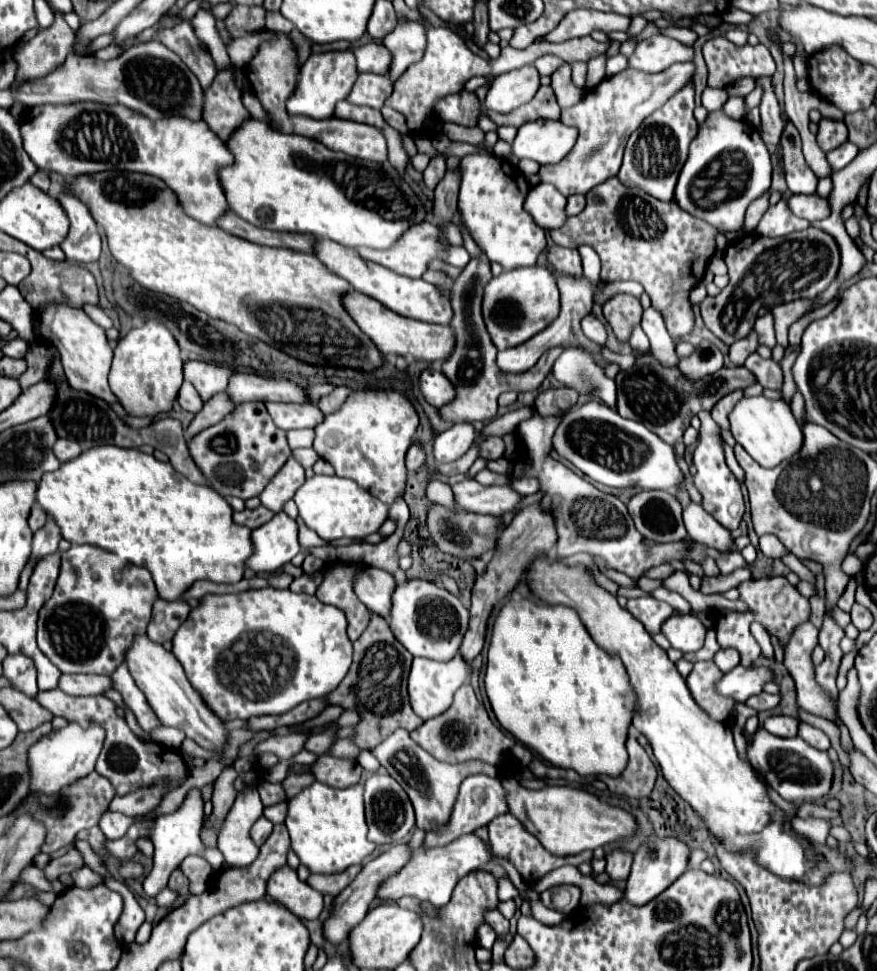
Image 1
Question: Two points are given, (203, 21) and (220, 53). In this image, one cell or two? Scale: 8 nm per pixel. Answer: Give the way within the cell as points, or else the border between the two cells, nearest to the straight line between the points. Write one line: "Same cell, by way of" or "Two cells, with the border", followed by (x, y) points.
Same cell, by way of (209, 37)

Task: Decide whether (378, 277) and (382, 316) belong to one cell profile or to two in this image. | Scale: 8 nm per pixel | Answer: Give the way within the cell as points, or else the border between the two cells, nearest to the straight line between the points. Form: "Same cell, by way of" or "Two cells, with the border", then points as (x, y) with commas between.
Two cells, with the border (353, 290), (376, 299), (376, 301), (385, 305), (394, 313), (402, 315), (402, 317), (417, 319), (429, 324), (451, 324)

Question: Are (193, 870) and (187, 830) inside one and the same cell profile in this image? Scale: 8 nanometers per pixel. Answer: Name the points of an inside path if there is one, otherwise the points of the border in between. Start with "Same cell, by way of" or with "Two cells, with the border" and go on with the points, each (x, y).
Two cells, with the border (178, 868), (178, 865), (186, 857), (196, 854), (206, 859), (216, 873)

